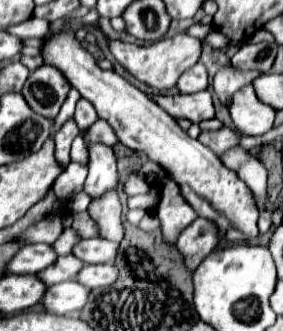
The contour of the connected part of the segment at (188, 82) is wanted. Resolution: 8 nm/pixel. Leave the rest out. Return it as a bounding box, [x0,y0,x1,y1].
[178,63,208,95]

